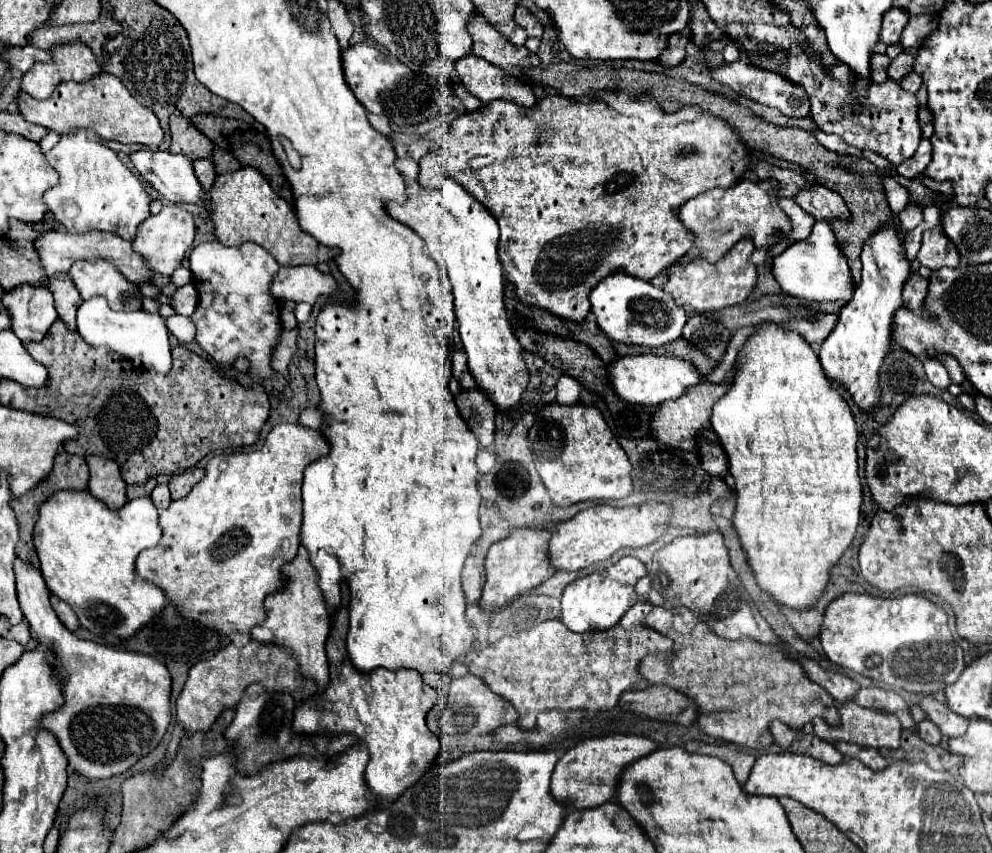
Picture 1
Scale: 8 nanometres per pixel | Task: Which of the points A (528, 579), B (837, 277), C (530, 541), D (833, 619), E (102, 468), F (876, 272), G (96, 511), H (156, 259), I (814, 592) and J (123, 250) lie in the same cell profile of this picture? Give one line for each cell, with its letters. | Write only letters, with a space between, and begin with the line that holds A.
A C
B
D
E
F
G
H
I
J

